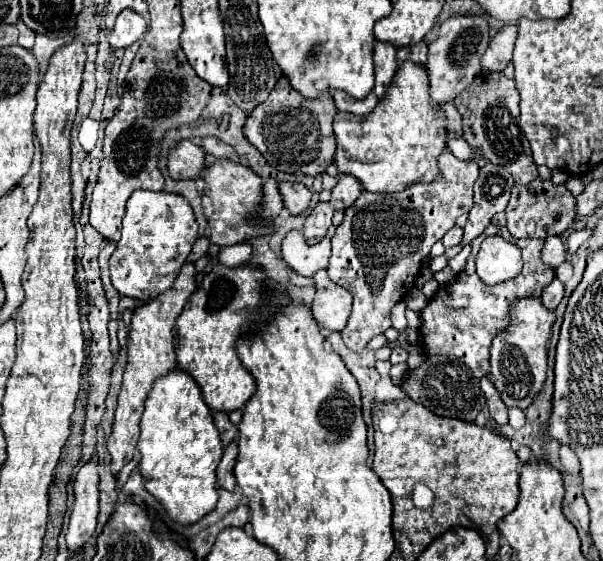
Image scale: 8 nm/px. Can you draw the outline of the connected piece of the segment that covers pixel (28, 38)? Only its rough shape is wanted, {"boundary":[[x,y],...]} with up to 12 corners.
{"boundary":[[18,21],[16,27],[20,31],[18,45],[32,49],[34,31]]}

